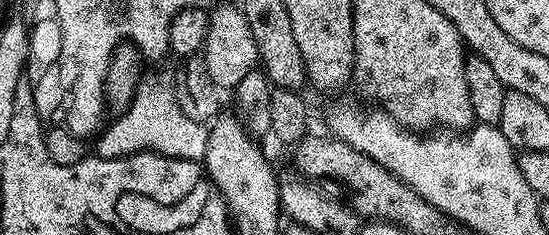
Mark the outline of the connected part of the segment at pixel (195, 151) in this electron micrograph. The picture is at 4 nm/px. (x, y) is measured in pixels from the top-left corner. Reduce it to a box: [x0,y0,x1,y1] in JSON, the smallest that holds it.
[96,81,208,161]

